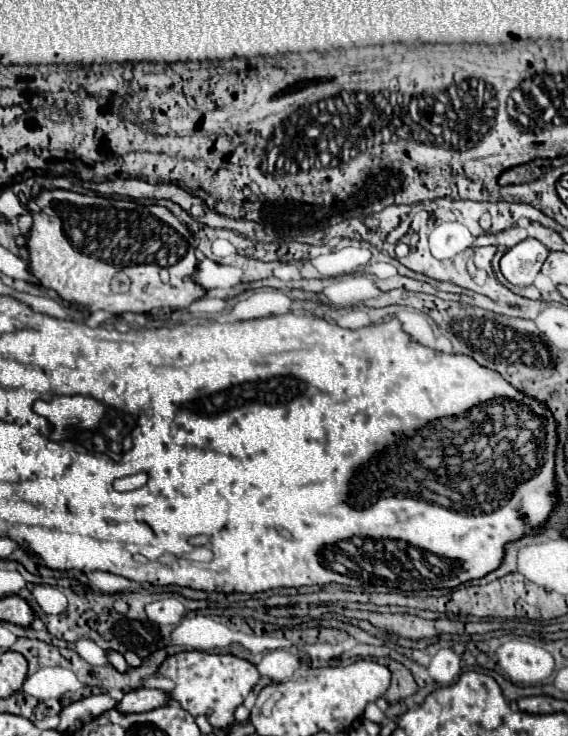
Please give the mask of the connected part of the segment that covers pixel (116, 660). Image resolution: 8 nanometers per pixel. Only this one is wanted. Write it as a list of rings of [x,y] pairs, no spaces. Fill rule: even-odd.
[[[109,651],[107,655],[109,655],[111,665],[113,665],[119,673],[127,673],[127,671],[129,671],[129,665],[127,665],[127,661],[125,661],[125,657],[123,657],[121,653],[117,653],[117,651]]]

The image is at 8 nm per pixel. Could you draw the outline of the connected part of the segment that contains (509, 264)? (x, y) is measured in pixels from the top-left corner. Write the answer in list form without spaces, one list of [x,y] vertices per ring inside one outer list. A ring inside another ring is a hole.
[[[525,239],[509,249],[501,259],[501,273],[511,285],[529,287],[539,275],[549,249],[537,239]]]

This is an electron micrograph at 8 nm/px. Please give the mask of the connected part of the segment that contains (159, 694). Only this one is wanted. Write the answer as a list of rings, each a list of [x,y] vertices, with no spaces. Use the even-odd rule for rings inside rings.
[[[135,689],[125,693],[125,697],[117,703],[119,711],[133,711],[133,713],[141,713],[141,711],[151,711],[157,707],[165,707],[167,703],[171,703],[171,697],[165,691],[159,689]]]

